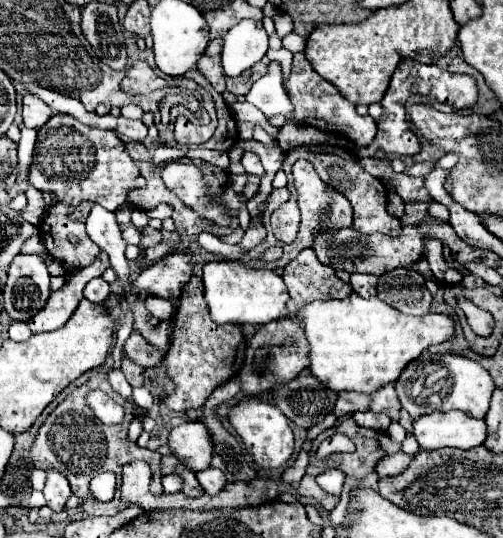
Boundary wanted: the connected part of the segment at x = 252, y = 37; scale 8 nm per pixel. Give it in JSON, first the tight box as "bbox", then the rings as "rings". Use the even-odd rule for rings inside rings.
{"bbox":[221,19,267,77],"rings":[[[243,19],[233,25],[221,47],[221,67],[225,77],[239,77],[241,71],[253,67],[267,53],[267,31],[261,21]]]}

